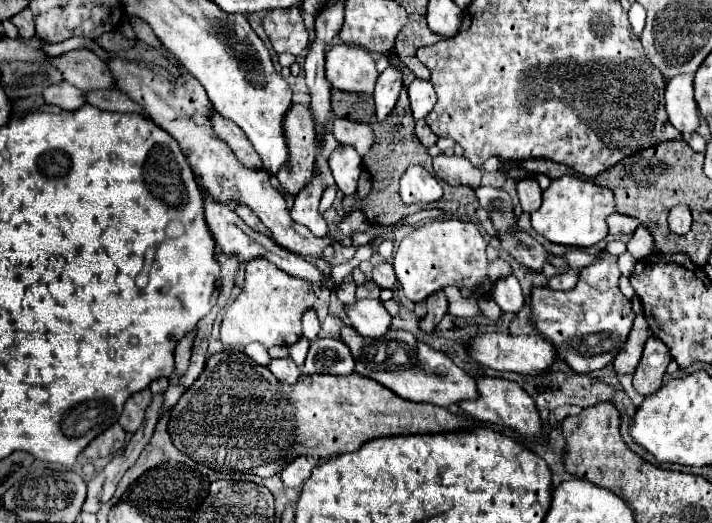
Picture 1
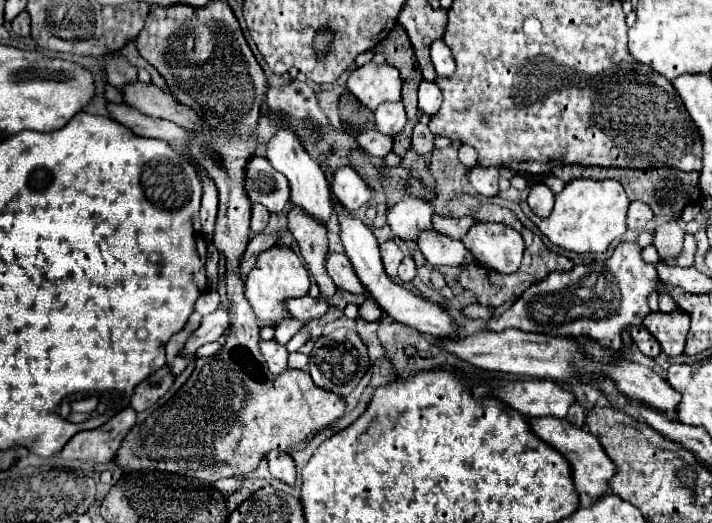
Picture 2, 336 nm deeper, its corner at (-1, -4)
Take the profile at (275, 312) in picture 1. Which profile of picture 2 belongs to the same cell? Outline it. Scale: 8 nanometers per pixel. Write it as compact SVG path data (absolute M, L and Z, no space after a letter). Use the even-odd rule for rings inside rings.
M275 245L257 257L255 267L249 271L249 277L245 279L245 297L251 303L253 313L263 321L271 321L271 327L275 327L281 321L289 319L289 313L285 313L285 301L289 297L307 295L309 287L311 287L309 273L301 265L295 251L289 247Z

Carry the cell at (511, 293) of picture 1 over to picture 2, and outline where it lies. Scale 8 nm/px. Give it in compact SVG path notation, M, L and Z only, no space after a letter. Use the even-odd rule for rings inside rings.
M421 233L417 247L421 249L423 257L433 267L469 267L479 265L479 261L465 249L461 241L445 237L441 233Z

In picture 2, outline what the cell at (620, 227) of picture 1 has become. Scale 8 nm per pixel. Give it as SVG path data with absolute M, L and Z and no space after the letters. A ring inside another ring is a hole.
M633 201L629 205L629 211L627 211L627 229L641 231L641 229L649 227L651 219L653 219L653 211L643 201Z

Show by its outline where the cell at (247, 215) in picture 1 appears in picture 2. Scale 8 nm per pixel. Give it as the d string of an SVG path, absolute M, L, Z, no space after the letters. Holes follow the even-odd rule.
M253 205L253 215L251 215L251 231L261 233L269 221L269 211L263 205Z

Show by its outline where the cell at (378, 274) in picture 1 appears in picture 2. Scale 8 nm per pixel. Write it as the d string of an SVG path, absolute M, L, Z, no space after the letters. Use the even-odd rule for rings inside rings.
M387 241L381 245L381 259L383 259L383 265L385 265L385 271L391 279L397 277L397 267L401 265L401 259L403 259L403 253L399 249L399 245L395 241Z

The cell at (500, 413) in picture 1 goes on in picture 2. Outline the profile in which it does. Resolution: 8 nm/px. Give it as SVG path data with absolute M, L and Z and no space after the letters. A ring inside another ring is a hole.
M535 417L529 421L529 425L531 425L531 431L541 441L551 445L555 451L559 451L569 461L571 473L573 473L573 483L579 493L579 503L583 507L591 505L593 501L597 501L597 497L601 497L607 491L607 481L615 473L615 465L605 455L605 451L595 435L571 425L567 419L555 419L555 417Z

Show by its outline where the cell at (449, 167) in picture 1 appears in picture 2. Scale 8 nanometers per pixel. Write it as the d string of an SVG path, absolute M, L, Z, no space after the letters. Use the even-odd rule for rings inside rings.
M473 167L467 173L469 183L475 187L475 191L483 197L495 197L499 193L499 185L497 185L497 169L495 167Z

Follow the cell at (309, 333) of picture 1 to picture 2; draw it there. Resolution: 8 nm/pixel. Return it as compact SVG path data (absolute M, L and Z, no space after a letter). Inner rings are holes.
M303 325L303 327L297 331L297 335L295 335L295 337L293 337L285 347L287 347L287 351L289 351L289 353L299 351L299 347L303 347L309 339L311 339L311 335L309 335L309 327L307 327L307 325Z

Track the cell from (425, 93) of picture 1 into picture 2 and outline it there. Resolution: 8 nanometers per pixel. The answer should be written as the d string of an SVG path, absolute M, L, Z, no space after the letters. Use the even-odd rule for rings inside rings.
M423 81L419 85L419 111L433 117L441 107L441 91L435 83Z

